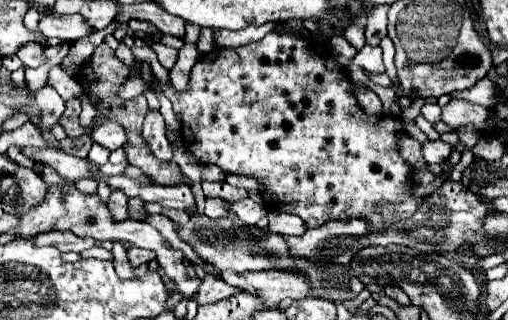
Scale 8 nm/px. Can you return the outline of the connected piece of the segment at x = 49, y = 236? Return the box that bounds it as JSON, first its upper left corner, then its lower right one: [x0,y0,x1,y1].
[34,229,94,253]

